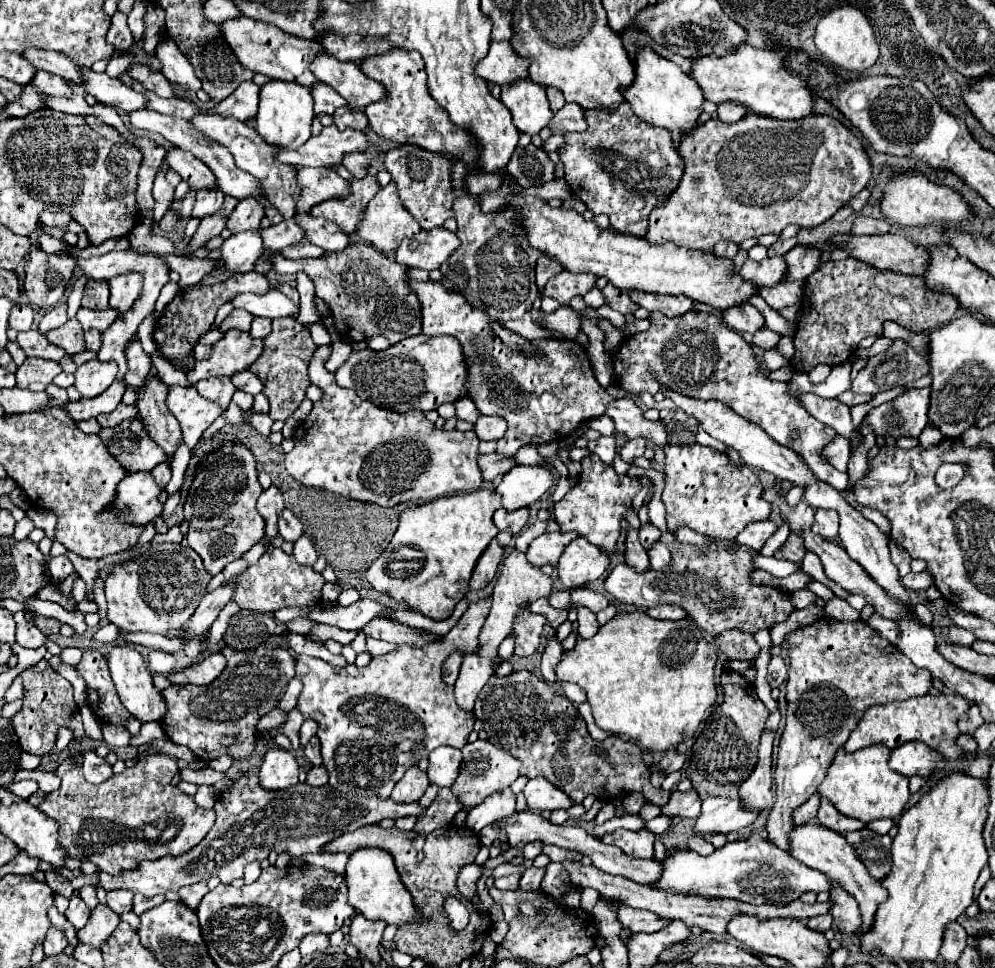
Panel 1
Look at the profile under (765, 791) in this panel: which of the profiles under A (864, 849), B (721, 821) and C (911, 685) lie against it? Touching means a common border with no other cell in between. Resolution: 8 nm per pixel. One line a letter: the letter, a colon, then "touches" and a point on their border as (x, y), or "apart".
A: apart
B: touches (747, 806)
C: touches (773, 789)

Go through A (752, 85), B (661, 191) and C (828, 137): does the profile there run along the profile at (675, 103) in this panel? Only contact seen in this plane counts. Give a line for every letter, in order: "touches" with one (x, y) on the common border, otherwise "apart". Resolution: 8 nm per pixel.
A: touches (697, 85)
B: touches (644, 119)
C: touches (691, 132)

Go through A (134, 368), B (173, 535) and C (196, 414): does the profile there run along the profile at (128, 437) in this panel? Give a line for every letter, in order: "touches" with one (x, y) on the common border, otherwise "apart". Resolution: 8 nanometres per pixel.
A: apart
B: apart
C: apart

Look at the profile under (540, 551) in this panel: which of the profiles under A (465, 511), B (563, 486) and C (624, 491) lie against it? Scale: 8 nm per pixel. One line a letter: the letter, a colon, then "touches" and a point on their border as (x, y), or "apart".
A: apart
B: apart
C: touches (570, 530)

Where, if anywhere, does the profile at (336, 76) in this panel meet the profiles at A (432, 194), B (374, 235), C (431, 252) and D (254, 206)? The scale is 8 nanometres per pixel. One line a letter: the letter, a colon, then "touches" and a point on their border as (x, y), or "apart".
A: apart
B: apart
C: apart
D: apart

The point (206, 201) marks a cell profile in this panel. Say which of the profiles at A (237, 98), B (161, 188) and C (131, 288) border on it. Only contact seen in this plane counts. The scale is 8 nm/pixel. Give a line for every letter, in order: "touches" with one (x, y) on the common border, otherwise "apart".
A: apart
B: apart
C: apart

